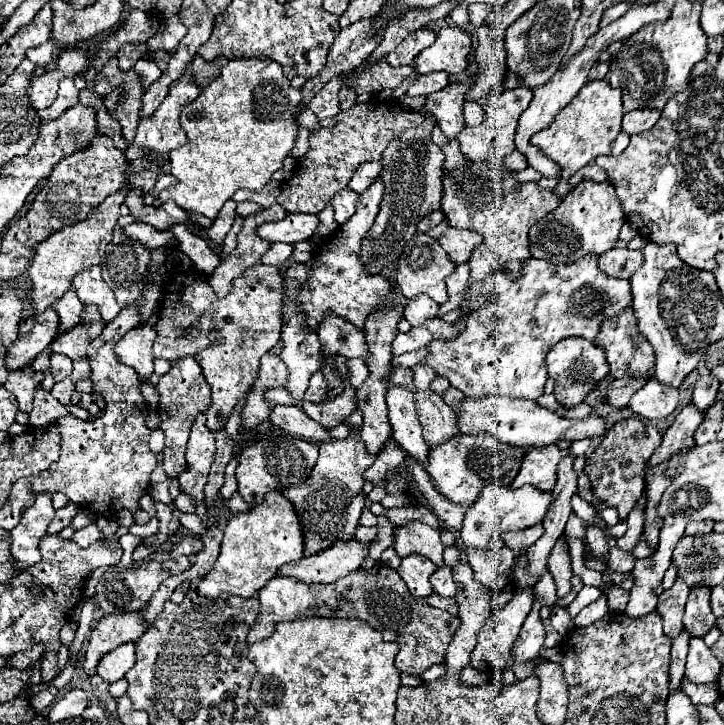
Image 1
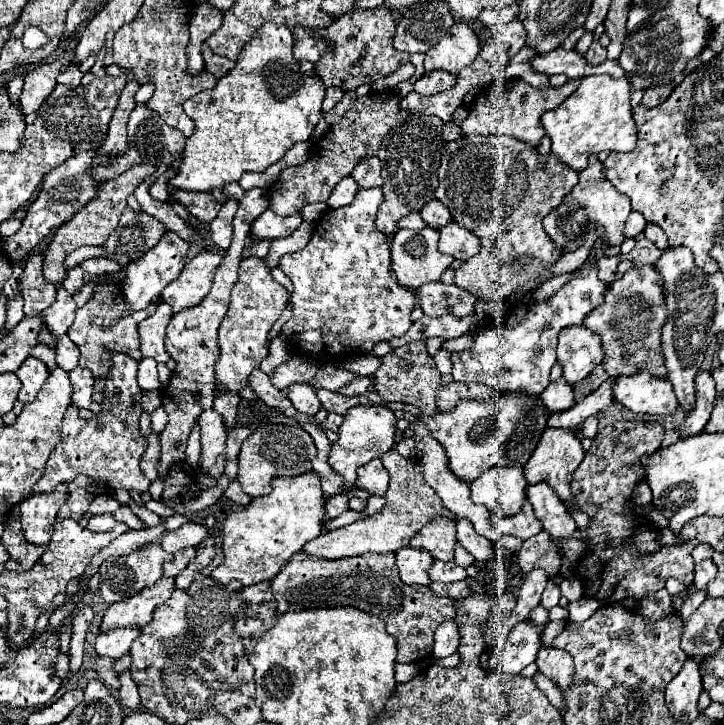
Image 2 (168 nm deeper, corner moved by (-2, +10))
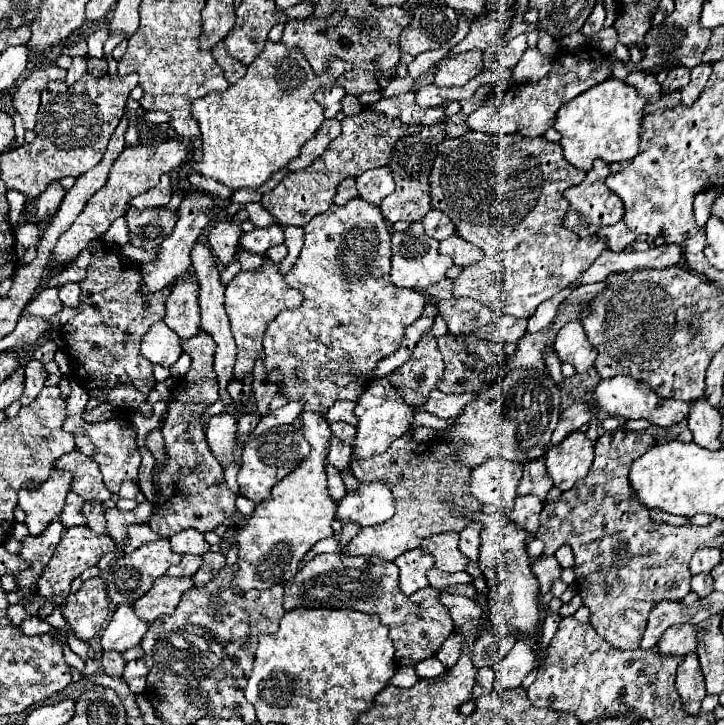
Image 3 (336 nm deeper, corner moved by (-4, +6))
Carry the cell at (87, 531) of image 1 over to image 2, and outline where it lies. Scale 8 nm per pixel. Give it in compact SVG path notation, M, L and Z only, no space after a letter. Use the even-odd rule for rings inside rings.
M99 514L99 516L91 516L91 518L89 518L87 528L89 528L91 532L107 532L107 530L111 530L115 524L117 524L117 522L113 520L111 514Z

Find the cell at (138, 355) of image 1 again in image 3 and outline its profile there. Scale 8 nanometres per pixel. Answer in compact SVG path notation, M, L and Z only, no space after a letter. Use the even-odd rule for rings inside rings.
M165 322L153 324L141 342L141 354L149 362L161 364L167 368L177 362L181 352L183 350L177 334L173 334L173 330Z

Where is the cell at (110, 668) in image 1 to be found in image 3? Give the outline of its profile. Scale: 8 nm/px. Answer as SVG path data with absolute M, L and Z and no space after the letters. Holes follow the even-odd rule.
M119 604L117 610L113 612L109 626L105 628L105 632L101 636L101 646L103 646L103 650L125 652L127 648L141 644L141 638L145 636L149 626L151 626L149 622L141 620L135 614L133 606Z

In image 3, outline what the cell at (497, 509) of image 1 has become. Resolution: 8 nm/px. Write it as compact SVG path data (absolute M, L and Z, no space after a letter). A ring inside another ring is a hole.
M489 458L471 470L469 490L481 504L493 504L501 510L511 510L517 496L523 466L503 458Z

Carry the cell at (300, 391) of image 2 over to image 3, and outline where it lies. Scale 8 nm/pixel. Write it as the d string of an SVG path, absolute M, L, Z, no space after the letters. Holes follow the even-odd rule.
M303 412L301 424L303 436L311 446L309 456L301 462L301 466L297 466L297 470L273 486L271 498L257 504L247 526L237 532L239 570L233 578L233 584L241 590L267 590L269 586L291 580L297 574L303 556L319 540L333 536L331 524L337 512L337 502L329 496L325 472L331 442L329 422L319 414Z

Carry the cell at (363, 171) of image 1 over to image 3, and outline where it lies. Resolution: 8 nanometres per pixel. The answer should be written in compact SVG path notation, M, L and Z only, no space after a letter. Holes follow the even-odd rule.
M379 168L379 170L369 170L357 178L357 190L359 198L379 206L385 196L389 196L395 190L393 182L393 172L389 168Z

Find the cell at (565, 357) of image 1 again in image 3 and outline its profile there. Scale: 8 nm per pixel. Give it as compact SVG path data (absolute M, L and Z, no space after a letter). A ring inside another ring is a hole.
M577 320L567 322L567 326L563 326L557 332L553 348L559 354L559 358L563 362L573 364L577 372L585 372L597 358L597 352L593 350L583 324Z

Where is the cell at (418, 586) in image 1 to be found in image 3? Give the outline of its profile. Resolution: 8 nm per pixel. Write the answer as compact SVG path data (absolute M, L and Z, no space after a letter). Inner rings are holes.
M415 548L411 552L405 552L395 558L395 564L399 568L399 586L403 594L411 596L421 588L427 588L427 570L433 568L433 556L423 552L421 548Z

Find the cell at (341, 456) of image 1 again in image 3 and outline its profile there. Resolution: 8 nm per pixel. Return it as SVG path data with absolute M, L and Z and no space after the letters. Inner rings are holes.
M387 376L383 378L375 378L367 390L361 394L357 408L355 408L355 416L359 420L357 424L357 438L353 444L355 456L357 458L371 458L375 454L383 454L393 440L397 440L399 436L407 434L407 430L411 428L413 416L415 416L417 408L409 406L401 394L395 390L395 386L389 382Z

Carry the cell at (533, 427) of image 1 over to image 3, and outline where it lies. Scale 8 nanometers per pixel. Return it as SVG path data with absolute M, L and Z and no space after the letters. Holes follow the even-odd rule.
M433 390L423 404L423 410L437 416L437 418L457 418L467 402L471 402L477 396L477 392L465 392L465 394L443 394L439 390Z

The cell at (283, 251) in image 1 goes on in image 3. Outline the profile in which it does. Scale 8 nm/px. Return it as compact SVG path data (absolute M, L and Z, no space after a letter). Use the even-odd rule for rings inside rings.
M241 250L241 252L237 254L237 262L241 264L241 270L245 272L245 270L251 270L251 268L261 266L261 264L263 264L263 256L251 254L251 252L247 252L247 250Z

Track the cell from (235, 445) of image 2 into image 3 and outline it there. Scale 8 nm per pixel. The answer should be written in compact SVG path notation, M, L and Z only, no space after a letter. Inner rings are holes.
M261 412L243 414L243 416L239 418L239 422L237 422L237 424L239 424L239 430L237 430L237 434L249 434L249 432L253 432L259 420L261 420Z

